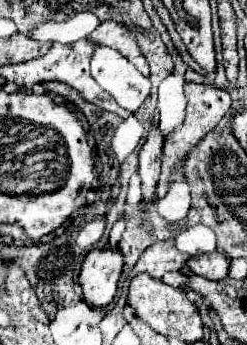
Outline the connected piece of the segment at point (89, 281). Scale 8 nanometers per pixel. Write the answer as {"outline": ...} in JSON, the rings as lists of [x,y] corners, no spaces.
{"outline":[[[102,248],[90,250],[80,270],[80,286],[84,300],[94,308],[104,308],[116,294],[116,284],[122,274],[124,256],[120,250]]]}

